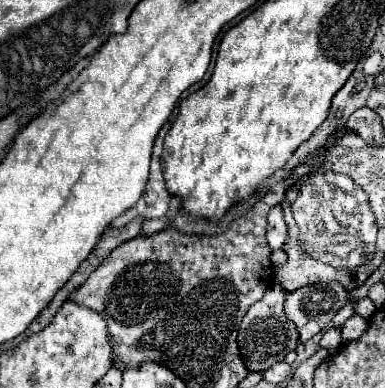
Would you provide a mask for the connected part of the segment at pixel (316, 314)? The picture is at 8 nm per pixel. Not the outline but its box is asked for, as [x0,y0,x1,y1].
[285,283,349,341]

